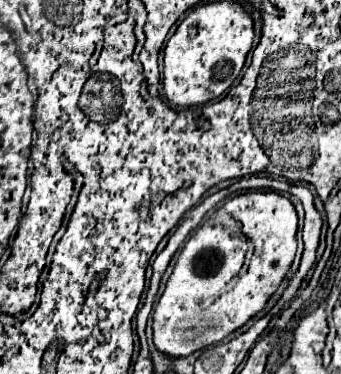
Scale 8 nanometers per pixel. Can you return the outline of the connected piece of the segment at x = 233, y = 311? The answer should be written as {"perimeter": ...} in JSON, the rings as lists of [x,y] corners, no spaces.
{"perimeter":[[[263,190],[227,200],[199,226],[179,254],[153,312],[155,346],[169,356],[187,356],[245,326],[265,308],[291,270],[297,252],[295,234],[297,212],[287,196]]]}

